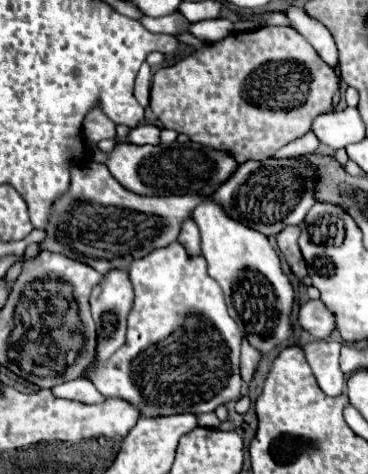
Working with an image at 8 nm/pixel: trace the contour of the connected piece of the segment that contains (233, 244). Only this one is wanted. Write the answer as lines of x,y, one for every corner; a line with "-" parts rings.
211,200
201,202
191,212
191,218
201,232
201,254
207,260
207,272
221,286
229,316
241,326
249,344
259,352
269,352
285,342
291,336
289,316
293,288
283,274
281,260
269,240
261,232
229,218
229,214

